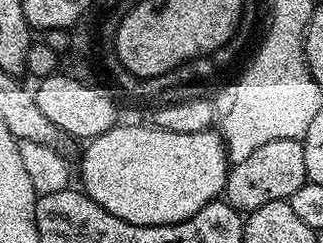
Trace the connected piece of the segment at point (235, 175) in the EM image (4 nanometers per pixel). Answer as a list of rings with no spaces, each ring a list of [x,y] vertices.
[[[299,138],[267,140],[267,144],[255,148],[247,160],[232,163],[229,175],[225,177],[224,201],[229,201],[234,211],[248,212],[263,208],[263,204],[283,202],[291,197],[307,180],[305,143]]]

